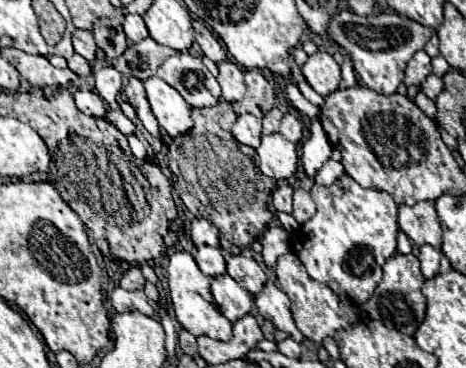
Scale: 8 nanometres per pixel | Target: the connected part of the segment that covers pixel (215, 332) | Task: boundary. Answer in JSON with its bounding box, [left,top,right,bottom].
[166,251,232,341]

